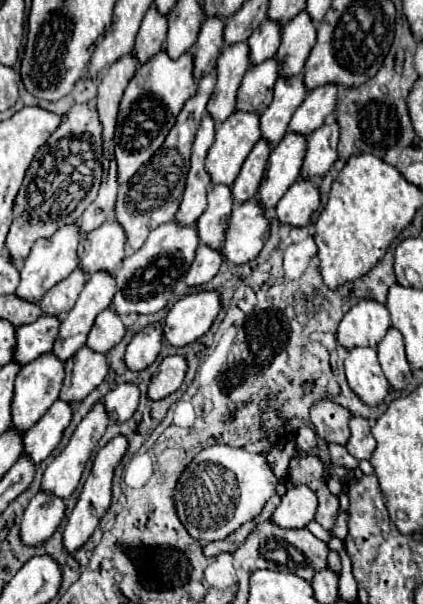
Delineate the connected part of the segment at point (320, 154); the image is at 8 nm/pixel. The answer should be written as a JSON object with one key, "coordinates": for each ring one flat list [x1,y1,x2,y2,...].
{"coordinates":[[325,122,321,128,317,128,309,136,301,176,303,178,323,176,337,160,337,142,339,142,337,122]]}

